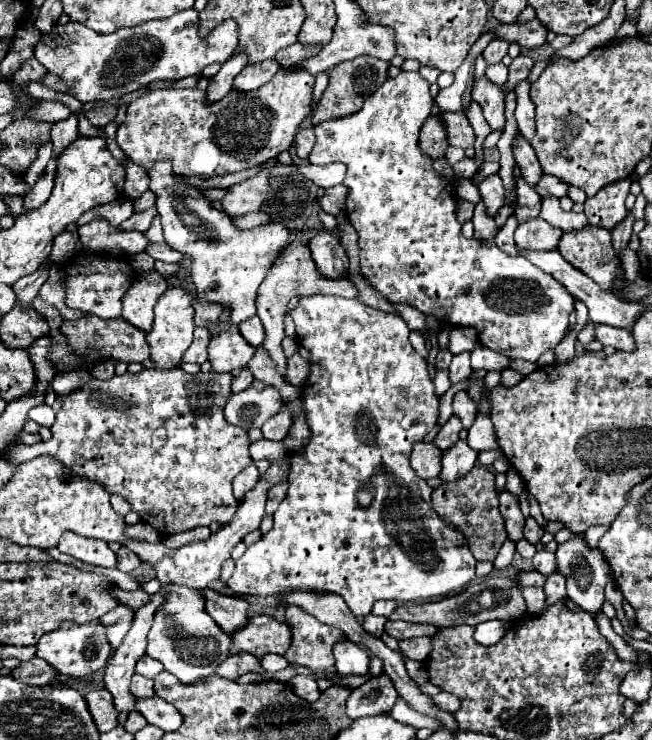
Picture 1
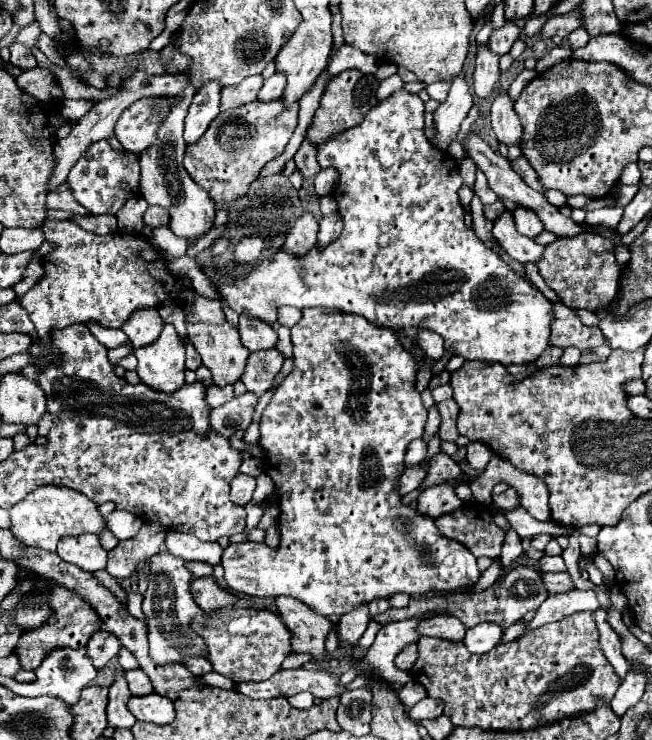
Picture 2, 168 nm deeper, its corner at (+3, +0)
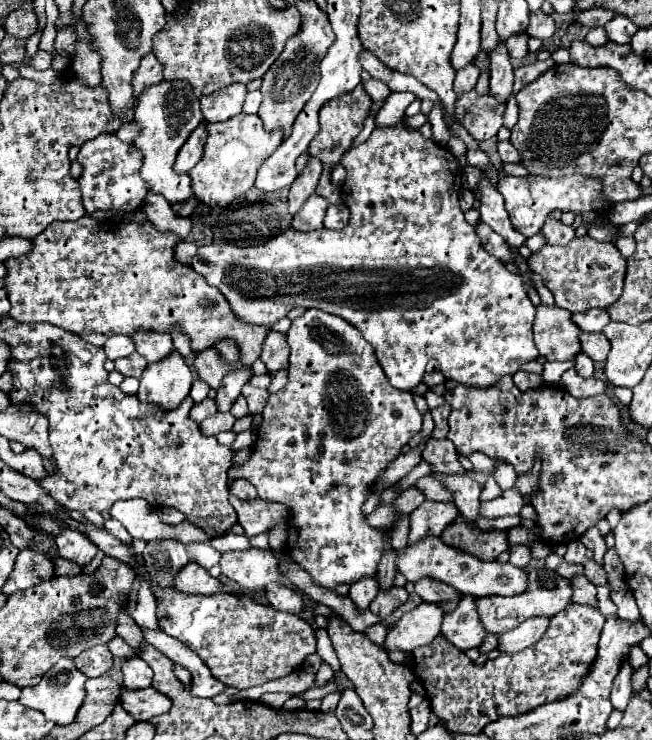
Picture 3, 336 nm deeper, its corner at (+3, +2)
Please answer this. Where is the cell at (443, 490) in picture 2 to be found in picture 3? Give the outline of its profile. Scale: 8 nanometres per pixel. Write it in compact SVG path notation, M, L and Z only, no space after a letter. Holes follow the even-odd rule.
M424 501L422 507L418 507L410 515L410 535L408 543L418 543L424 539L424 535L442 535L444 527L456 519L458 509L452 503L436 503L436 501Z

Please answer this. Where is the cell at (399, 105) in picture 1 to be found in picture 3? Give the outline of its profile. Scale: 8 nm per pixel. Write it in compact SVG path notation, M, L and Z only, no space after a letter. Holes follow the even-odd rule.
M400 123L396 127L384 127L384 129L376 127L374 133L368 137L368 141L364 141L362 145L346 151L342 155L340 163L348 171L348 177L346 177L344 187L342 187L342 199L350 207L350 223L342 231L330 231L330 229L294 231L290 227L290 229L278 233L276 237L272 237L270 241L266 241L262 245L246 247L205 245L198 249L198 255L194 257L192 267L210 285L220 289L220 293L228 299L232 311L242 321L272 327L280 317L288 315L288 311L294 309L296 305L302 305L306 309L314 307L314 309L322 309L330 315L338 315L338 317L346 319L348 323L352 323L354 327L358 327L362 331L364 339L368 339L368 343L374 347L376 359L378 359L380 367L384 369L392 387L402 389L402 391L410 391L412 387L416 387L422 381L424 367L428 365L430 359L438 359L438 363L442 367L442 375L446 377L446 381L456 381L456 383L464 383L468 387L480 387L480 389L496 385L504 375L514 375L516 371L520 371L520 367L524 363L538 359L538 349L536 349L534 337L532 337L532 323L534 323L534 317L536 317L536 307L532 305L532 301L528 297L528 291L524 289L522 279L518 275L514 275L512 271L508 271L500 259L496 259L496 257L492 257L484 251L484 247L480 245L480 239L476 235L476 229L464 219L464 213L462 213L460 203L458 203L460 187L462 187L460 165L458 165L456 157L452 153L448 153L446 147L440 147L432 139L424 139L418 131L408 131L404 127L404 123Z

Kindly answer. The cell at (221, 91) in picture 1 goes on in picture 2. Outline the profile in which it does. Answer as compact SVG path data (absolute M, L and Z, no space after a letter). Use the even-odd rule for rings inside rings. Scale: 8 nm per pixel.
M206 81L200 87L200 91L196 91L184 121L186 143L198 141L212 123L212 119L220 113L220 91L222 91L220 81Z

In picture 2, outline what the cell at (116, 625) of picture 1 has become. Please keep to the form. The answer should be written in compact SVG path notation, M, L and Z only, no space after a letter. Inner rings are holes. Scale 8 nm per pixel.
M98 629L88 641L88 657L94 661L96 669L102 669L112 657L118 655L120 647L120 641L116 641L112 633L108 633L106 629Z

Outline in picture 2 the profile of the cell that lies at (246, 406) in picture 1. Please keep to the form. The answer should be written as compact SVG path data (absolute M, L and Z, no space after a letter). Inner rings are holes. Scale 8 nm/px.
M232 399L220 405L220 409L210 411L210 423L212 423L212 429L216 429L220 435L232 437L236 431L246 429L252 423L252 413L254 413L254 407L242 409L238 399Z

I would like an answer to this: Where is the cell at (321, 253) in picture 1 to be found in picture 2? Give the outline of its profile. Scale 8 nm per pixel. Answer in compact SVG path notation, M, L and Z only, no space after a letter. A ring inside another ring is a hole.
M338 213L322 217L320 219L320 231L318 231L318 243L316 243L316 247L324 249L328 243L332 243L340 235L340 231L342 231L342 221L340 221Z

